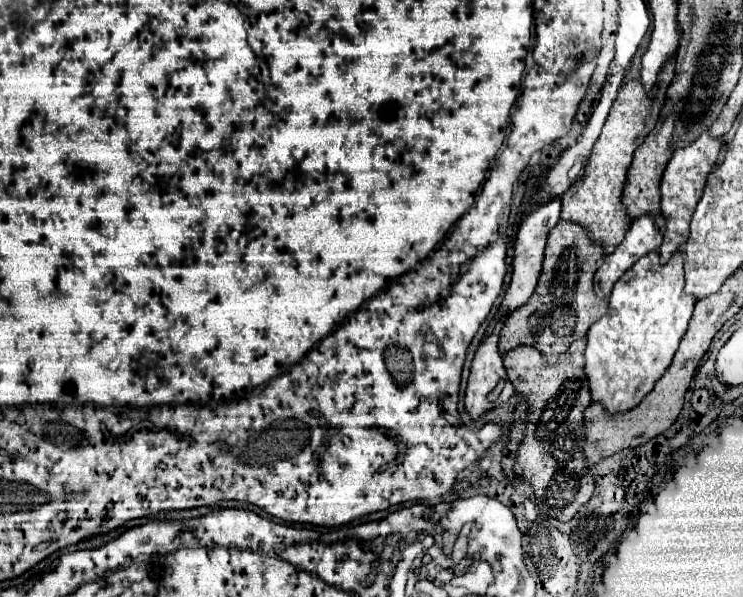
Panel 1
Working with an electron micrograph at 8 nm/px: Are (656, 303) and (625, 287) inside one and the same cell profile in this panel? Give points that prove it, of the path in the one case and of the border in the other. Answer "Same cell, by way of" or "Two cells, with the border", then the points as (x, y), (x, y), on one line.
Same cell, by way of (627, 295)

